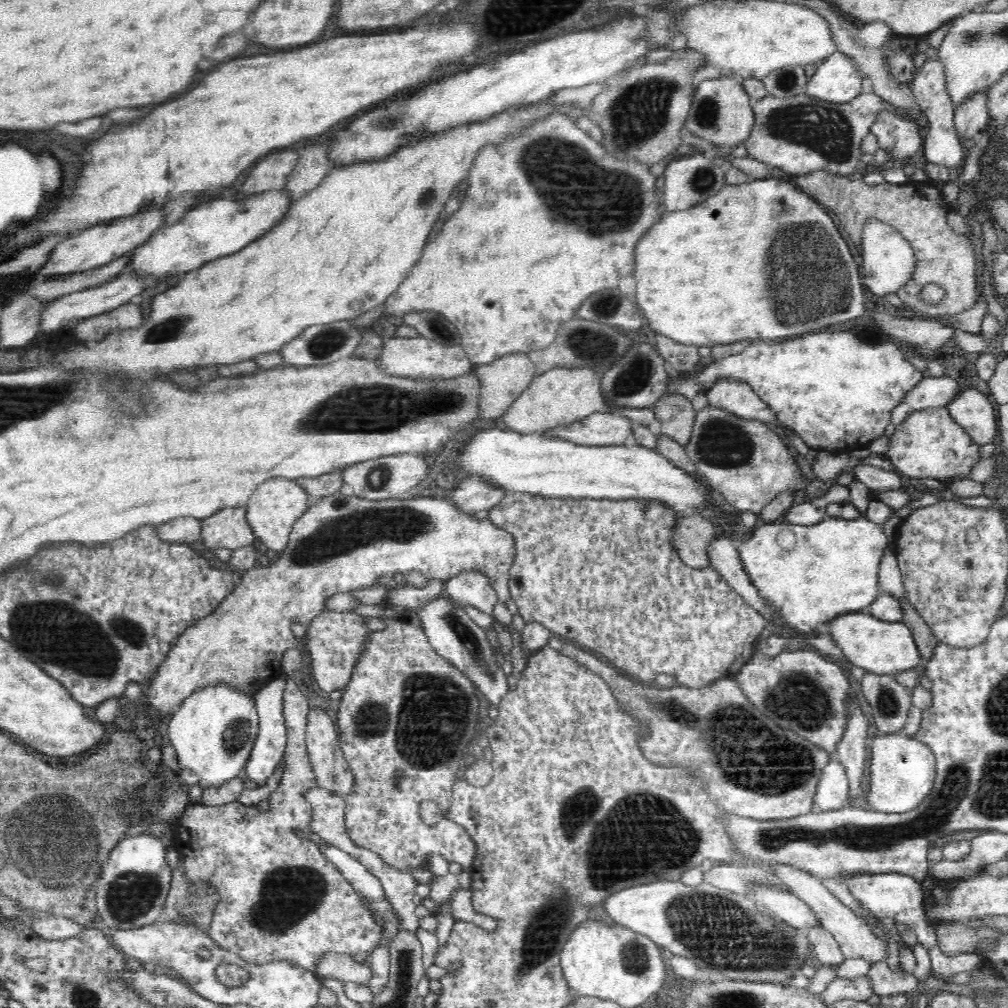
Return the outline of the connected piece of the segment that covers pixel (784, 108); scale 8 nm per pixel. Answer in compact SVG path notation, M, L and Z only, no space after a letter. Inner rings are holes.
M869 90L847 103L830 103L802 94L786 98L766 96L753 100L751 107L755 118L753 131L741 143L748 150L747 156L797 176L815 171L843 177L856 174L858 163L865 154L862 142L870 134L875 117L882 109L890 109L912 121L902 107L884 101Z

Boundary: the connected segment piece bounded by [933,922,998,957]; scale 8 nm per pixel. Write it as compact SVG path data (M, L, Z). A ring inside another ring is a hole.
M934 924L936 931L937 945L946 956L955 956L961 953L970 952L977 947L977 944L986 937L998 938L998 932L993 928L980 928L974 930L963 924Z

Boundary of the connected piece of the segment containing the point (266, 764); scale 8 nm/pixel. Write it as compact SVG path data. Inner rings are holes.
M282 674L279 678L270 682L270 684L261 687L252 696L259 716L259 731L255 744L250 754L250 759L245 766L246 776L256 782L258 787L264 786L266 780L272 776L274 769L283 760L285 749L287 746L287 732L285 727L285 719L283 718L283 692L286 678L290 675Z

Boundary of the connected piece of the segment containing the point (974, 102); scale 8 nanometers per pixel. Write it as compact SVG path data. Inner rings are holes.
M988 90L976 92L964 104L956 106L953 123L955 124L956 135L962 143L972 140L974 136L978 135L978 132L984 130L989 119L987 94Z

